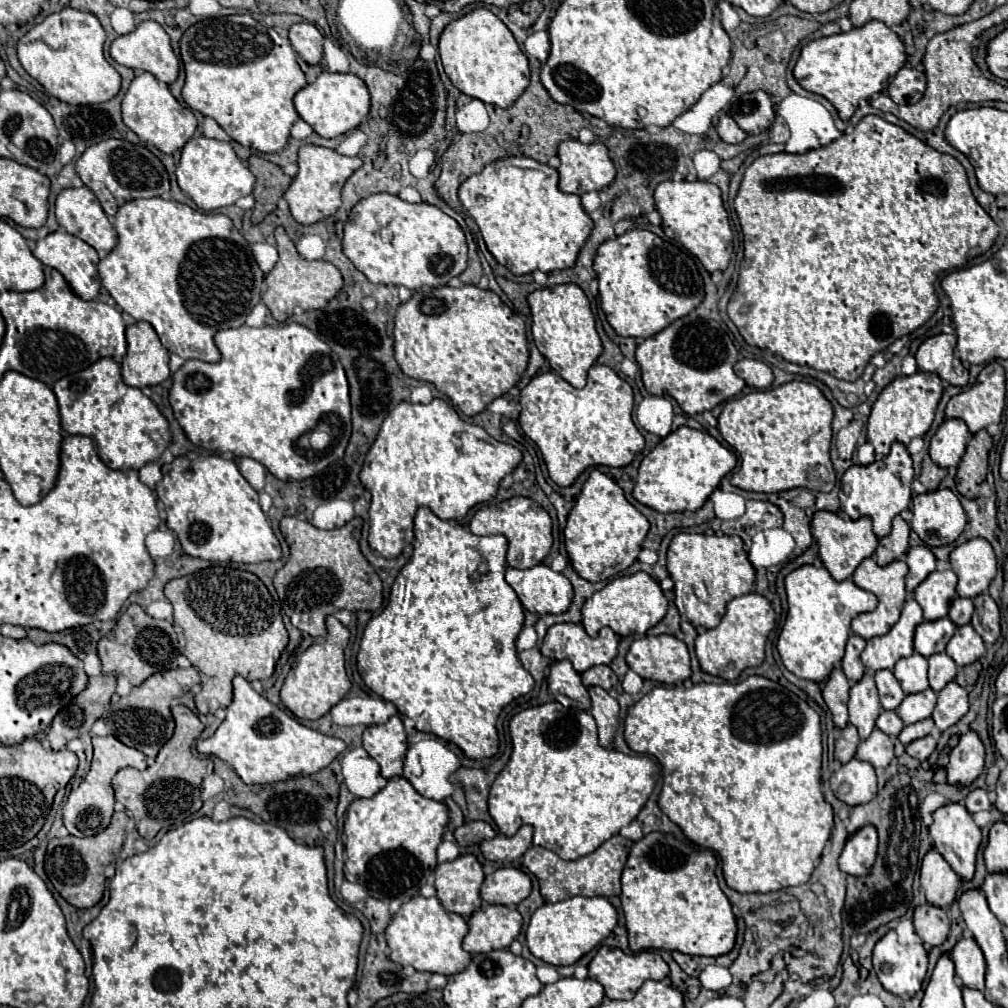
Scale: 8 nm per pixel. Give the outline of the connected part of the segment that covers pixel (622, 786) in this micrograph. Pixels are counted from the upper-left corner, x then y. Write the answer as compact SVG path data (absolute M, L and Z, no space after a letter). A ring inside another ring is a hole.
M556 701L514 715L510 721L510 735L512 755L492 783L488 797L490 815L508 837L522 825L532 825L534 845L542 845L568 861L592 853L622 827L630 825L648 801L660 775L656 761L648 755L624 755L616 749L600 747L594 717L588 711L566 709Z

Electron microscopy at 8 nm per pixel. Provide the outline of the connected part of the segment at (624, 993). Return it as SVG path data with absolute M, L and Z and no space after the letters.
M600 947L594 959L590 961L588 971L590 971L590 977L596 979L604 987L610 999L632 999L636 991L644 985L644 981L648 979L662 981L670 973L666 961L654 951L640 951L634 955L626 955L624 951L614 949L614 947Z

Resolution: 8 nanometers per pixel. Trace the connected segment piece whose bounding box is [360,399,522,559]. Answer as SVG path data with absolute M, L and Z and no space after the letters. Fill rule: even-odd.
M434 399L428 405L414 405L408 401L398 403L394 411L390 411L390 415L384 419L360 473L362 485L372 493L368 535L370 547L386 559L398 557L402 549L412 543L414 513L418 507L430 507L440 519L462 519L474 505L490 501L496 495L504 475L512 473L520 461L520 449L496 441L478 425L462 421L444 399Z

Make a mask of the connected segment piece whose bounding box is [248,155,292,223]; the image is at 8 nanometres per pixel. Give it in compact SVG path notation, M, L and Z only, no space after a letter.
M252 155L248 159L248 169L256 177L254 197L256 197L256 209L252 213L252 223L260 223L268 213L276 209L278 199L284 195L284 191L290 187L292 179L272 161L266 161L258 155Z

